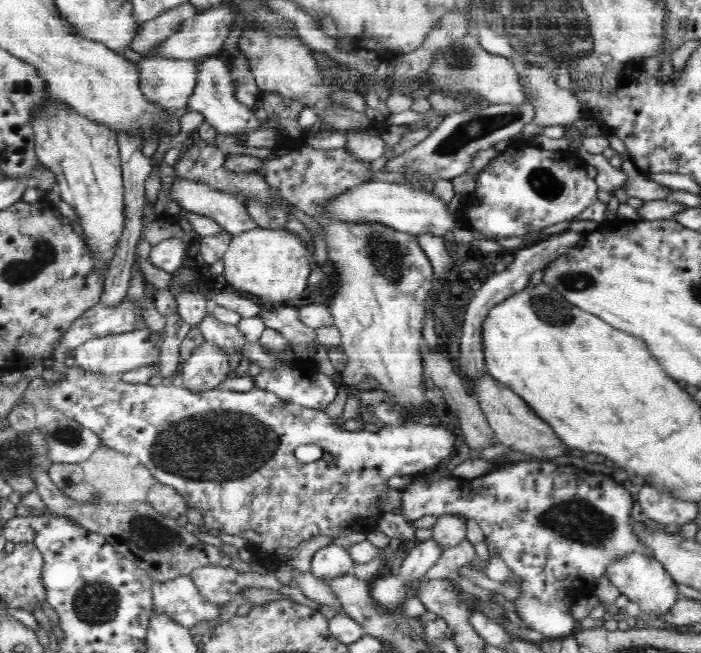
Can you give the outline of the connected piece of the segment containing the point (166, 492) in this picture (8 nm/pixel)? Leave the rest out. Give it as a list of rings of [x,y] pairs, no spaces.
[[[158,483],[148,490],[147,503],[159,514],[168,518],[186,517],[189,506],[185,499],[172,487]]]

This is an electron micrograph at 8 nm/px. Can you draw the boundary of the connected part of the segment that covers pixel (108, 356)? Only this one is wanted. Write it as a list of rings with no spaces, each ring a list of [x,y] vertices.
[[[148,328],[111,334],[106,336],[92,337],[75,348],[74,360],[80,368],[90,370],[92,373],[102,372],[102,375],[120,374],[146,365],[158,365],[159,344],[163,337],[163,330],[153,333]]]

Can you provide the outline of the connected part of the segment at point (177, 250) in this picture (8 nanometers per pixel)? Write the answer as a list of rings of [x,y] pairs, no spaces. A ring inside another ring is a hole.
[[[170,237],[164,239],[151,248],[150,263],[158,269],[174,274],[187,260],[186,249],[186,244],[181,238]]]

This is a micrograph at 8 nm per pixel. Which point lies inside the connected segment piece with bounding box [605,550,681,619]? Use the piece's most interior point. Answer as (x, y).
(644, 580)

